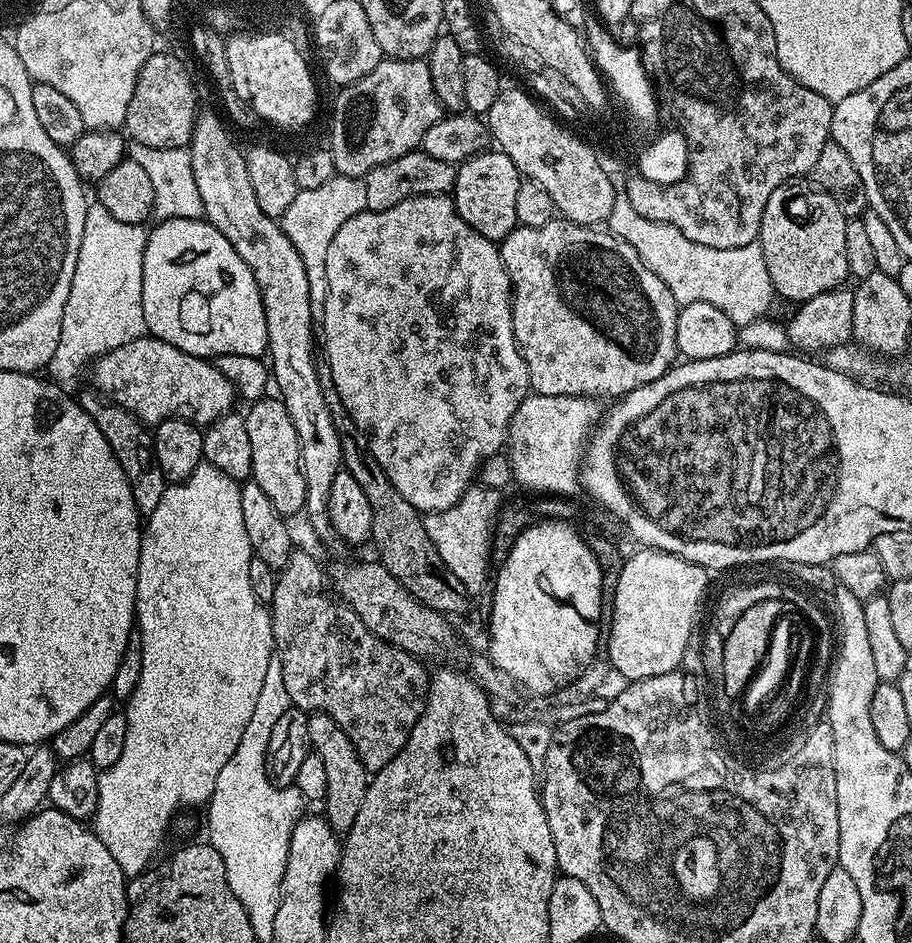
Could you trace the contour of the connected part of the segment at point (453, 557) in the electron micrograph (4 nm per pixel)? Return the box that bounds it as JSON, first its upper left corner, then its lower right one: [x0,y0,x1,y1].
[424,486,502,593]

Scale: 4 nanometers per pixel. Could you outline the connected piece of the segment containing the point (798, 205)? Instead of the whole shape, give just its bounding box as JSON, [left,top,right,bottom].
[758,182,849,302]

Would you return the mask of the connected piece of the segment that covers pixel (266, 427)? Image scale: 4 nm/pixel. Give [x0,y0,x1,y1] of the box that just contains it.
[243,394,306,518]

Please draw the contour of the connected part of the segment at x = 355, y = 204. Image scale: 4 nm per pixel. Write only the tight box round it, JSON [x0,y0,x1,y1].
[282,175,366,322]

